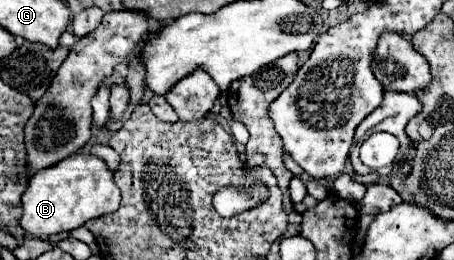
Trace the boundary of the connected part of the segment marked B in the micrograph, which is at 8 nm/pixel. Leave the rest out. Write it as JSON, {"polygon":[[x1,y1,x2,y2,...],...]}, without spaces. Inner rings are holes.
{"polygon":[[75,153,59,161,59,165,35,173,23,193,21,227,33,237,49,237,57,233,71,233,89,219,115,213,119,209,121,193,113,181,113,173,103,159,95,155]]}

